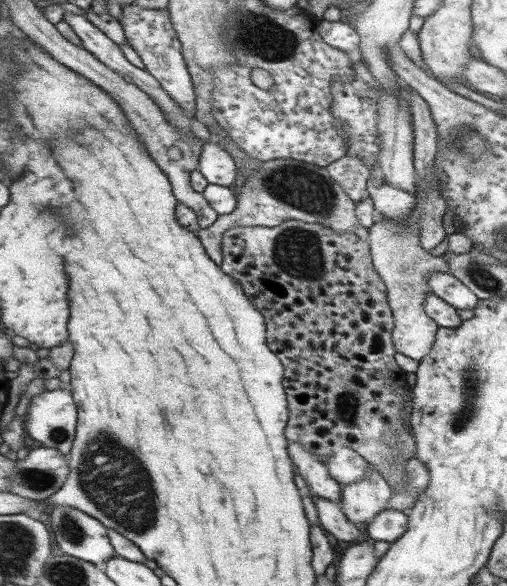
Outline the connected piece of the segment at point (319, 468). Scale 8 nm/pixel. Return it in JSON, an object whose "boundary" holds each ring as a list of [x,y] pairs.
{"boundary":[[[293,441],[290,445],[291,460],[298,466],[299,474],[307,483],[310,494],[339,502],[342,498],[342,486],[329,474],[326,464],[316,455],[316,452],[305,450],[303,443]]]}

